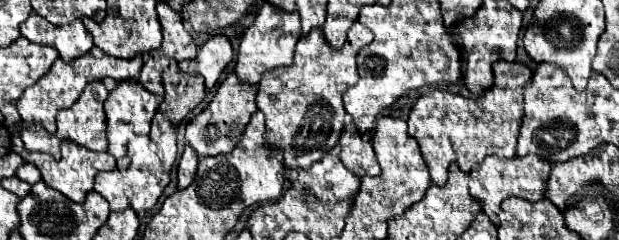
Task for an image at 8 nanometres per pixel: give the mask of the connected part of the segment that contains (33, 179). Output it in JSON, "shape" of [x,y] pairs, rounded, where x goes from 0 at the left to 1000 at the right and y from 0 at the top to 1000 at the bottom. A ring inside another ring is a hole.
{"shape":[[[39,675],[27,704],[26,733],[44,763],[63,763],[66,754],[66,721],[50,679]]]}

